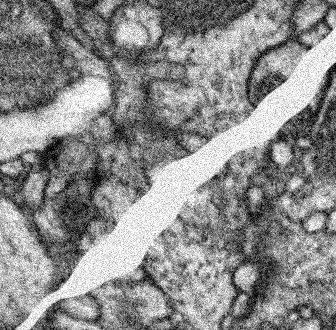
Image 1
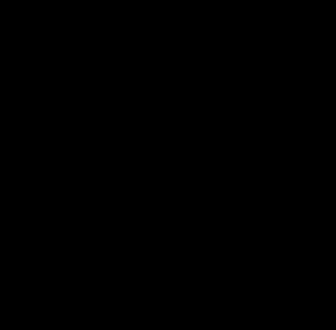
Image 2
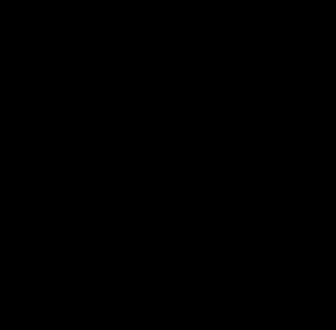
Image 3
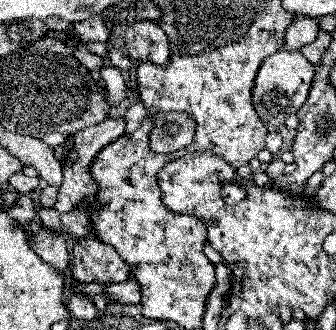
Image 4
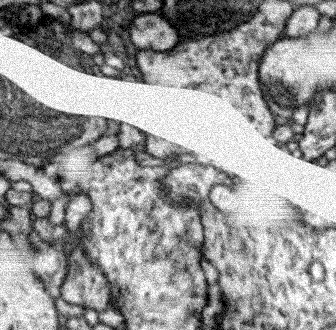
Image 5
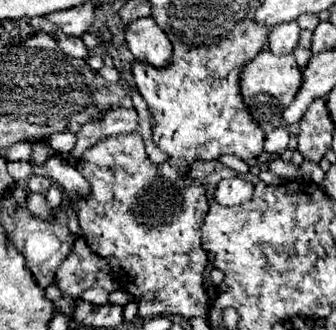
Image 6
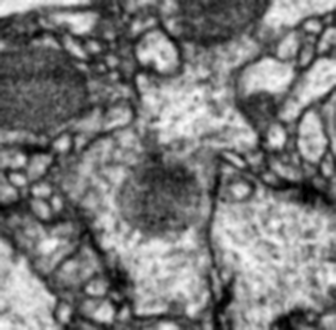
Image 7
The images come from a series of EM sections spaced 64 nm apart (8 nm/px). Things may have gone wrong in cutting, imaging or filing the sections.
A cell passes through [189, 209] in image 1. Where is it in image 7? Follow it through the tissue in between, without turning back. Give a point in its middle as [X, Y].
[289, 251]

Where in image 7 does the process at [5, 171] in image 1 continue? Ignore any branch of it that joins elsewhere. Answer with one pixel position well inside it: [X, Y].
[18, 178]

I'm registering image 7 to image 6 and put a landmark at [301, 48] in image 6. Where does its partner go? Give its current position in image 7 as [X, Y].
[306, 52]

